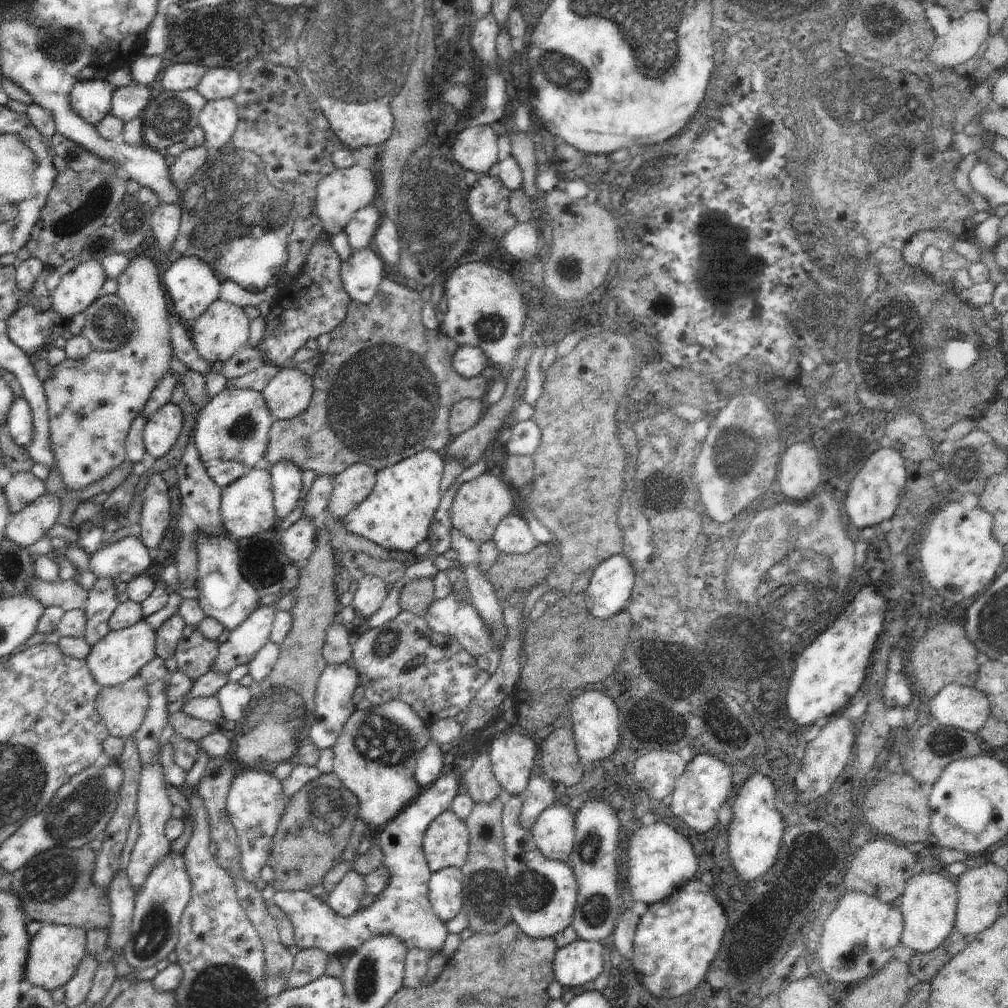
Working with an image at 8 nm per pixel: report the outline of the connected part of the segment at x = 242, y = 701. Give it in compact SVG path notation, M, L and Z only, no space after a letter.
M229 681L224 684L216 696L223 713L223 721L232 720L236 724L242 719L252 700L249 688L242 686L237 681Z

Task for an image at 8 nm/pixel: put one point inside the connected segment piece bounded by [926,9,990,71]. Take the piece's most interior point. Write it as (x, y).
(962, 42)

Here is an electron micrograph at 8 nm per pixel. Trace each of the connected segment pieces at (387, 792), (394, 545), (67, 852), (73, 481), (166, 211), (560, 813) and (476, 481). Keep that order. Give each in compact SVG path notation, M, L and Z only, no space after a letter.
M392 699L388 702L385 702L382 705L373 705L371 708L362 711L355 711L354 714L348 718L346 724L344 724L344 728L342 728L342 732L340 732L340 737L336 740L335 745L333 746L334 753L334 764L333 764L333 772L336 773L336 776L340 779L340 782L344 783L344 786L348 791L354 793L359 800L359 817L362 820L365 820L370 827L373 829L376 826L384 826L384 824L388 824L392 818L396 818L416 796L422 792L423 788L414 780L413 773L415 772L415 763L413 758L416 755L416 748L420 748L420 746L414 746L415 742L418 742L420 738L428 738L428 724L426 724L413 710L411 706L408 706L404 701L400 699Z
M424 449L376 472L374 489L355 510L341 520L347 532L358 534L389 551L409 553L429 535L442 492L442 454Z
M55 846L36 855L30 863L13 873L12 891L20 897L26 919L110 932L112 913L108 890L93 881L97 856L98 852L89 846L79 849Z
M148 256L130 258L128 268L117 279L116 295L124 302L134 318L134 332L130 340L118 350L104 351L93 349L82 360L65 359L50 368L48 378L43 382L47 398L49 421L49 442L57 467L62 474L66 488L71 491L84 490L90 484L102 480L127 459L125 448L127 436L136 416L143 413L154 388L171 372L169 363L175 357L170 339L169 312L166 309L166 294L158 276L158 266Z
M160 201L160 204L154 208L152 211L152 218L151 218L151 237L155 239L155 244L156 240L158 240L158 246L164 250L164 252L168 252L170 248L172 248L172 242L174 242L174 238L178 236L178 231L181 225L181 210L180 206L178 206L178 203L174 204L166 204L166 202Z
M556 802L540 814L530 832L545 858L566 863L574 848L575 830L574 810Z
M485 472L465 482L460 486L449 510L452 527L480 544L492 540L500 521L512 514L514 498L511 489L501 472L496 472L496 475Z

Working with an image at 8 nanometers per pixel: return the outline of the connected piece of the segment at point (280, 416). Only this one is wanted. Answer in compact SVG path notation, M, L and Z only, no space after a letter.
M285 367L262 390L266 407L276 421L296 418L308 408L313 396L312 377L295 367Z

